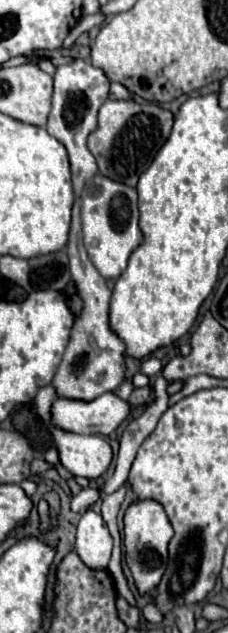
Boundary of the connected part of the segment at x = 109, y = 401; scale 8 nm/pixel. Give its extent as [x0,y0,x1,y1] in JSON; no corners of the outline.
[52,393,134,435]

